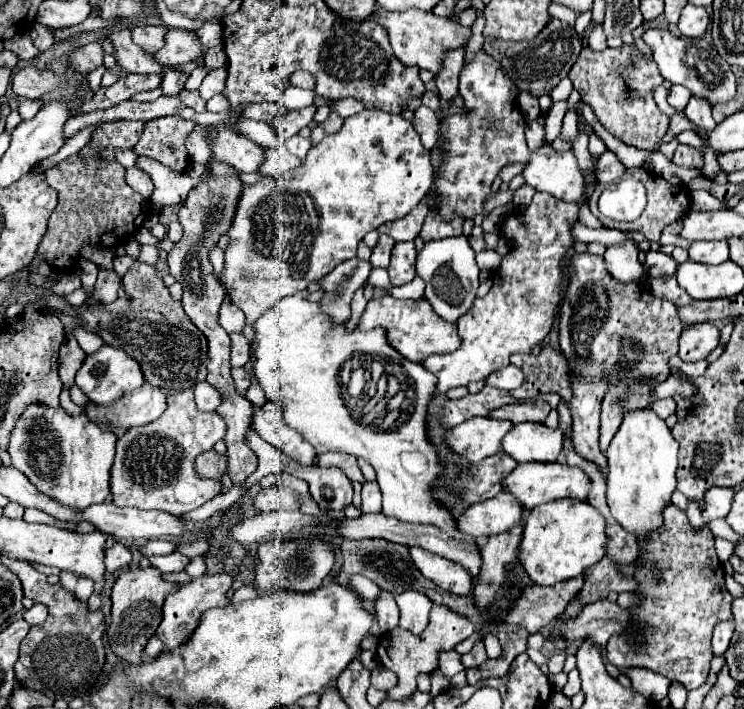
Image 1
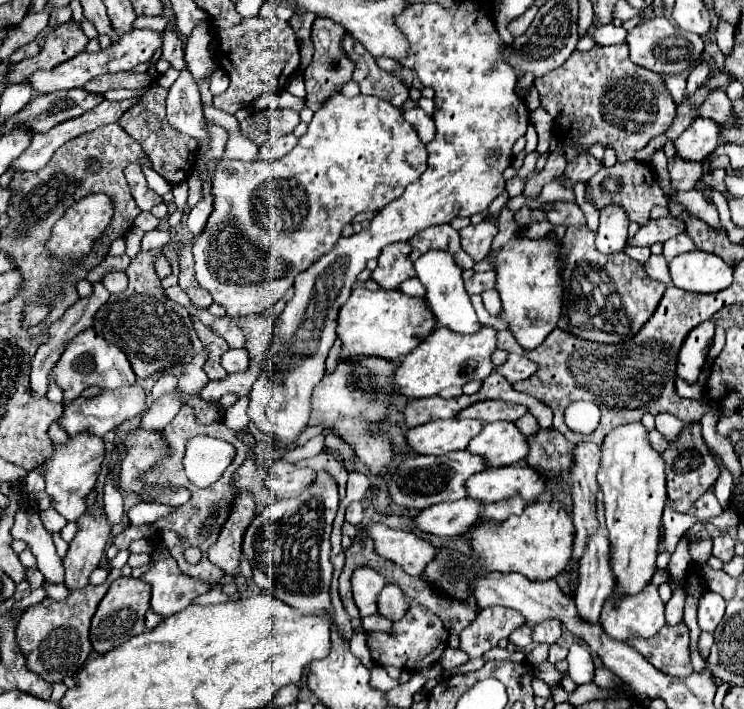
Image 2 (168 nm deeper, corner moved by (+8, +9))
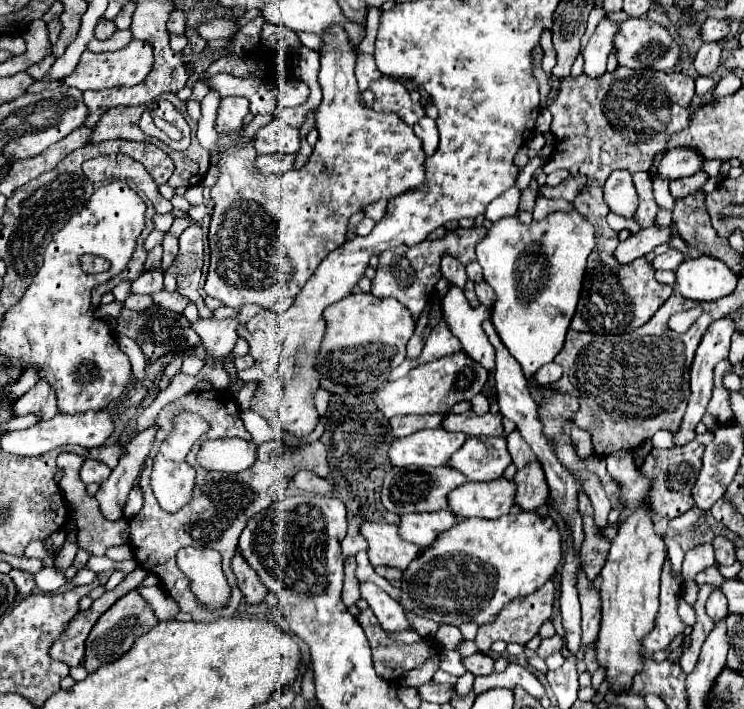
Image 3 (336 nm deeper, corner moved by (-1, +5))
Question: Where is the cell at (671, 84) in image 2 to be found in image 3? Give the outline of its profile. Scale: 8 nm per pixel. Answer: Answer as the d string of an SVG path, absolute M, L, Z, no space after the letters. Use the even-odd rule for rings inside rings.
M698 76L696 78L696 94L698 96L704 96L706 92L714 90L714 86L716 86L716 80L712 76Z

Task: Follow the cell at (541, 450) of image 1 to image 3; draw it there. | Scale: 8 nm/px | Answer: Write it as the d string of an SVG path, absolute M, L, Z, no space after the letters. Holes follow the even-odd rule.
M472 436L464 446L452 454L448 466L464 474L472 482L486 482L502 476L504 468L512 462L506 438L502 436Z

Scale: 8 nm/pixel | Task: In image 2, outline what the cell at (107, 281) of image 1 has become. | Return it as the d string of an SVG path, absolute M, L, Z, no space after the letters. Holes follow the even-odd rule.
M95 282L91 296L79 298L79 300L77 300L73 306L69 306L69 308L65 310L65 314L49 328L49 340L45 342L45 346L41 346L41 350L37 350L37 354L35 354L33 362L31 362L31 386L33 386L33 392L35 392L35 394L45 396L45 392L47 392L47 372L49 372L49 368L51 368L51 366L57 362L57 358L63 354L63 350L65 350L65 346L67 346L67 342L69 342L71 338L75 338L75 336L77 336L79 332L83 332L85 328L91 328L91 324L93 324L93 314L107 302L109 296L111 296L111 294L105 290L105 286L99 284L99 282Z

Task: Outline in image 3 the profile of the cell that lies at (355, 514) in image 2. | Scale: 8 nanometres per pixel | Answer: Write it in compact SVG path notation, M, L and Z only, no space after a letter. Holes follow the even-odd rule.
M354 518L350 524L348 524L348 534L346 538L342 540L342 556L344 560L366 550L366 540L358 534L358 526L362 524L362 518Z

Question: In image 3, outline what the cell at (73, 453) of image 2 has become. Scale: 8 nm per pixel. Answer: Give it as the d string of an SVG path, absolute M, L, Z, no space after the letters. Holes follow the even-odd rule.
M86 458L84 460L84 466L80 470L80 480L84 484L92 484L92 482L102 484L102 482L108 480L110 474L112 474L112 468L108 468L104 462L94 460L94 458Z

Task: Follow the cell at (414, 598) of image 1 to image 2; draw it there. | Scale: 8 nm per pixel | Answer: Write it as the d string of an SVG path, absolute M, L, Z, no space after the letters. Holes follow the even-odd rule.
M387 584L379 594L379 614L383 614L389 620L401 620L405 612L409 610L407 594L397 584Z

